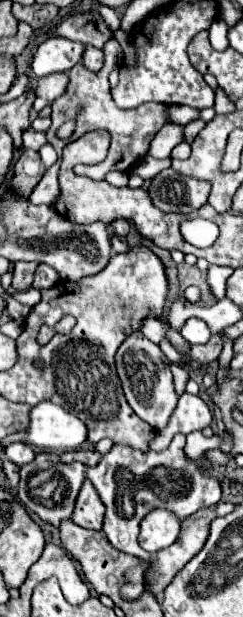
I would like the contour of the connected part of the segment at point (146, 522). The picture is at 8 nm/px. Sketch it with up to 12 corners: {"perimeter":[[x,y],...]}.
{"perimeter":[[152,510],[140,524],[140,546],[154,554],[176,542],[180,520]]}

